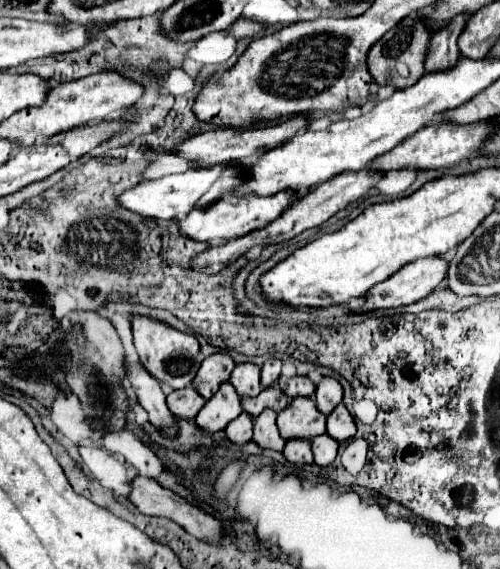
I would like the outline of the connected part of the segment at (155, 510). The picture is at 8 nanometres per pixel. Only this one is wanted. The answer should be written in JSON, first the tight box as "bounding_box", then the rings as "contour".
{"bounding_box":[127,475,221,543],"contour":[[[137,475],[133,481],[131,481],[131,491],[127,495],[127,499],[145,515],[157,515],[157,517],[167,517],[171,521],[175,521],[177,525],[181,525],[187,533],[191,533],[193,537],[201,539],[201,541],[207,541],[207,543],[219,543],[221,539],[221,523],[207,515],[205,511],[201,511],[199,507],[187,503],[185,499],[181,499],[177,493],[169,491],[169,489],[163,489],[155,479],[149,479],[149,477],[143,477],[143,475]]]}

